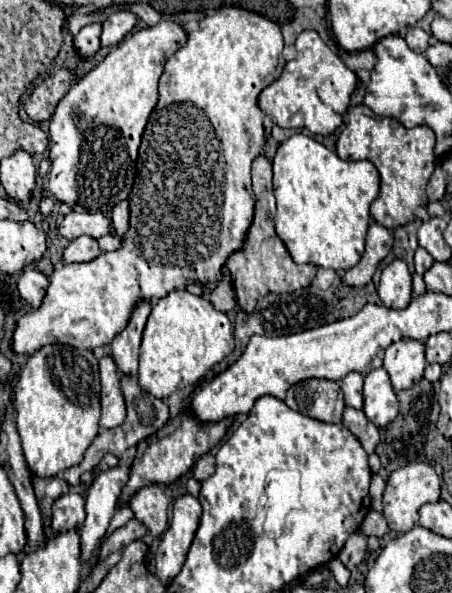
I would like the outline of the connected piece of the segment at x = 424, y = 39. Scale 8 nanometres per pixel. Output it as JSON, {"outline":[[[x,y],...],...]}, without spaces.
{"outline":[[[410,26],[408,34],[406,34],[406,44],[414,50],[414,52],[426,52],[426,48],[430,46],[430,36],[418,28],[418,26]]]}

